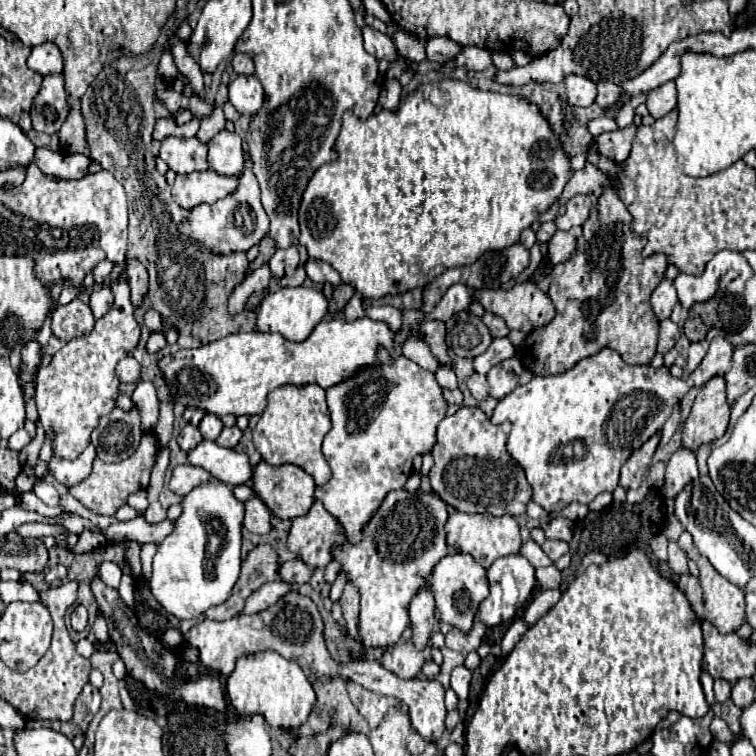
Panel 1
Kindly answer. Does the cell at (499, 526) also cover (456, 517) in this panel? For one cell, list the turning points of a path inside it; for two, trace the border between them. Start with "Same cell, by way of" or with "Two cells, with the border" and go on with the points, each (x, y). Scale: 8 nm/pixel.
Same cell, by way of (477, 523)

